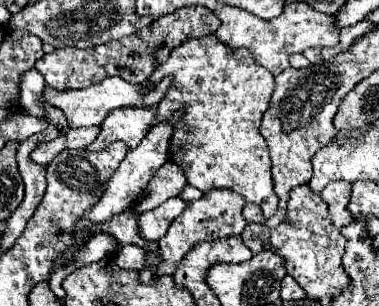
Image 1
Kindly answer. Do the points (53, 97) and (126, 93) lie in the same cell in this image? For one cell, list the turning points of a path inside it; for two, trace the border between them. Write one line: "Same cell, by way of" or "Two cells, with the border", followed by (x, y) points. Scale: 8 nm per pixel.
Same cell, by way of (89, 95)

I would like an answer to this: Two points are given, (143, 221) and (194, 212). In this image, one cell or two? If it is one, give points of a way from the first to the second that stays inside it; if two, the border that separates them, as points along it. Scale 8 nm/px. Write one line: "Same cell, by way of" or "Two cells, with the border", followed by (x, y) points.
Two cells, with the border (157, 243), (166, 235), (174, 218), (177, 218), (184, 212), (187, 203)

